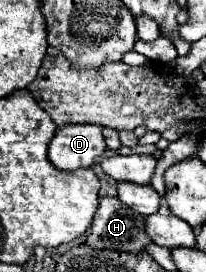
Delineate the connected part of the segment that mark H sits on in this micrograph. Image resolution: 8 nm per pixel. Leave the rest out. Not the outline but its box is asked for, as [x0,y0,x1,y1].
[85,196,151,254]

